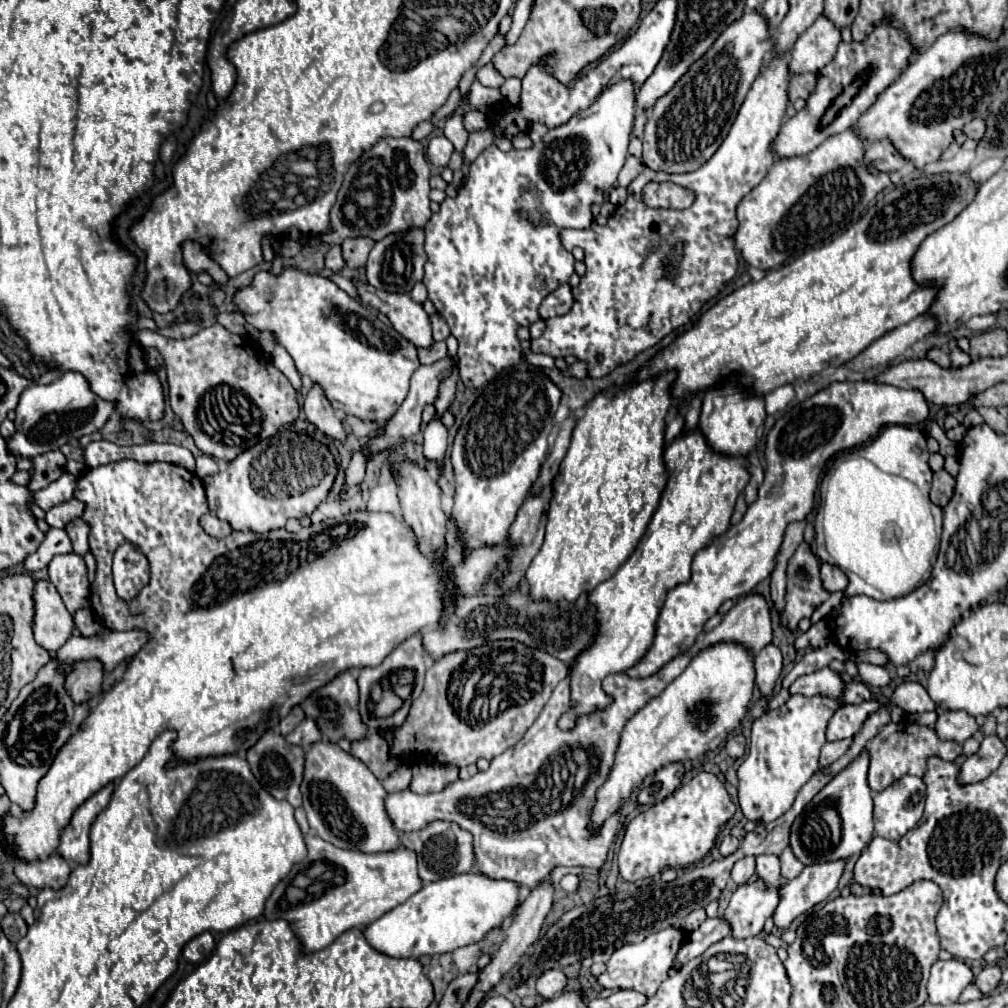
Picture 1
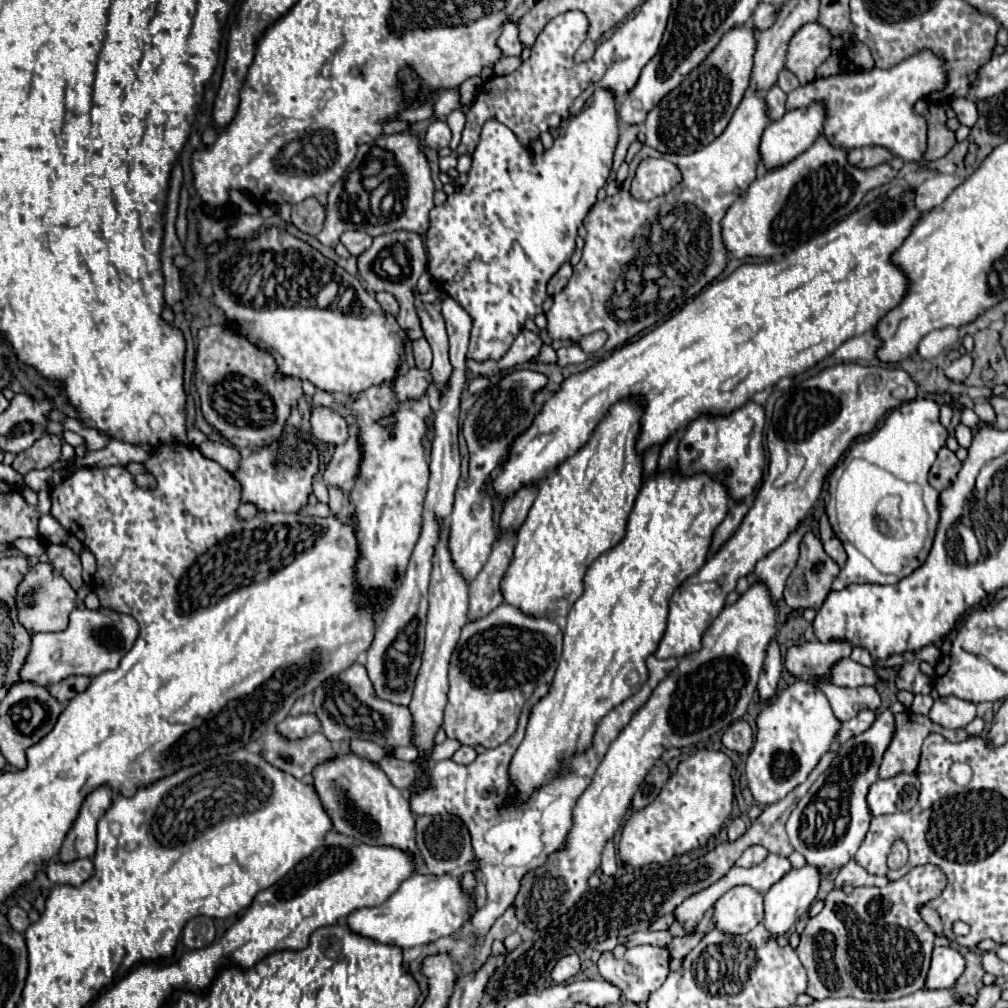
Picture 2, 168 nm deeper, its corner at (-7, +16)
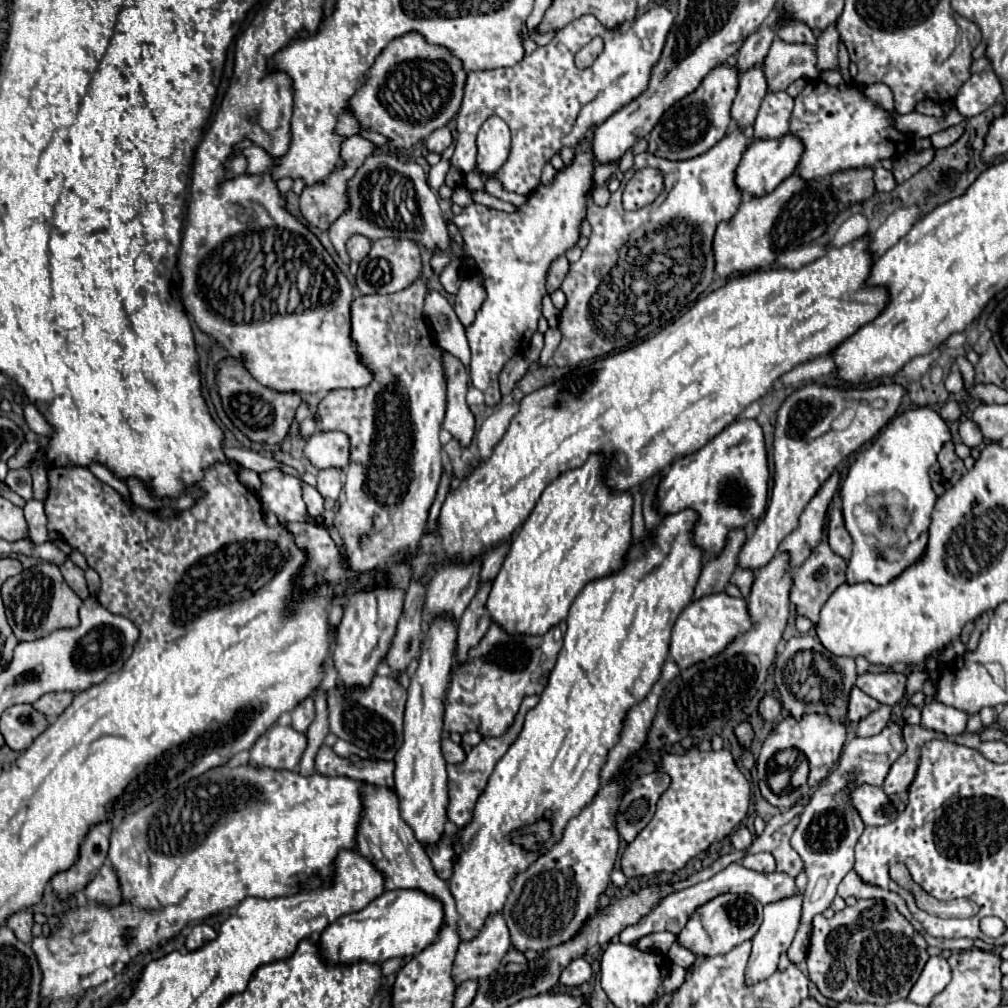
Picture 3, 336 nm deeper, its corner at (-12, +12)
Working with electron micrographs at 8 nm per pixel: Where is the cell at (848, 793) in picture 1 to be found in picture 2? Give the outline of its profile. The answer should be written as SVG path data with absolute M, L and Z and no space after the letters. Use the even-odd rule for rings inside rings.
M892 704L876 718L876 722L866 732L852 736L846 744L842 744L830 768L818 776L818 780L798 802L786 822L786 834L792 848L800 852L810 866L818 868L818 874L822 878L828 876L832 870L848 864L868 832L872 818L866 806L868 786L878 780L882 756L894 736L894 714L902 710L902 704Z

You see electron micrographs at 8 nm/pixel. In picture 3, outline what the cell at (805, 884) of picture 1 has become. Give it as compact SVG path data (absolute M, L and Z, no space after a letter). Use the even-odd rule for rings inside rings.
M795 892L793 896L787 896L783 900L777 900L777 902L771 902L771 904L765 906L763 924L761 924L759 932L751 940L753 950L751 950L751 960L749 960L749 966L747 966L747 982L763 980L763 978L771 976L777 970L779 954L791 946L791 940L799 930L801 908L803 908L803 894L801 892Z

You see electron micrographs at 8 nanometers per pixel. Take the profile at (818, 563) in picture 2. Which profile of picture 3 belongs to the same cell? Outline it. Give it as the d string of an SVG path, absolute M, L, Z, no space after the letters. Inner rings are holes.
M825 540L819 542L819 546L811 552L811 556L793 572L791 604L795 606L797 614L807 616L815 624L819 620L819 612L821 612L823 604L827 602L827 598L837 590L837 586L841 586L845 582L845 568L847 568L847 562L841 556L833 554Z

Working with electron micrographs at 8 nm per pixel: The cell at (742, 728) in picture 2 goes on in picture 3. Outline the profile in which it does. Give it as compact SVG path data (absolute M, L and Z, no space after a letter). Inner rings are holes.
M745 720L735 728L735 738L739 744L751 744L753 742L753 728L751 724Z

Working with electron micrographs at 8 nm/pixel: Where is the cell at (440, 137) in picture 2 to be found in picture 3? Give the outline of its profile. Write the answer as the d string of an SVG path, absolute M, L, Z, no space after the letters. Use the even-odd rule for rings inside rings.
M437 128L435 132L431 132L429 138L425 140L425 146L427 146L429 152L437 152L437 154L447 150L451 146L451 132L449 132L449 128Z

